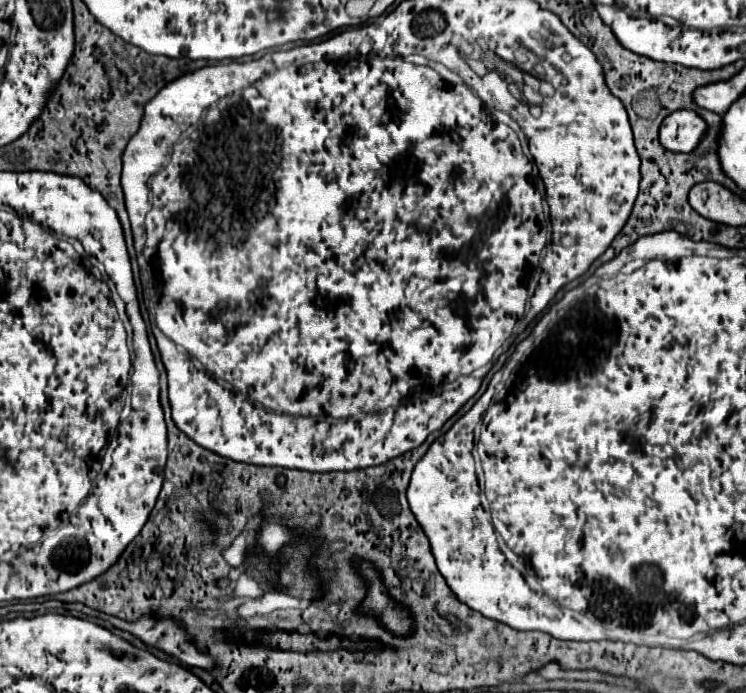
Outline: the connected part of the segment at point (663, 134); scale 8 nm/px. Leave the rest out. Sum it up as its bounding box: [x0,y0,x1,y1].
[660,109,706,153]

